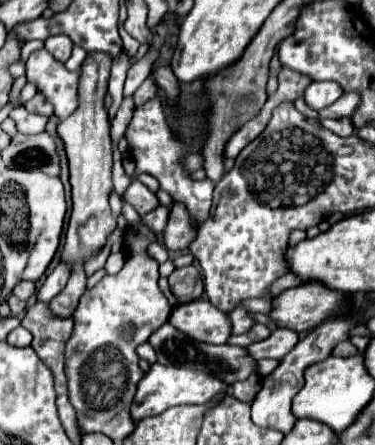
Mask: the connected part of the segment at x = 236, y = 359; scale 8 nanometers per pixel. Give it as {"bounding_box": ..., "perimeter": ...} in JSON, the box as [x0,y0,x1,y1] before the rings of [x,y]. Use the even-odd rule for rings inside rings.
{"bounding_box":[150,323,258,385],"perimeter":[[[170,323],[162,325],[150,339],[152,339],[152,347],[158,353],[158,363],[176,365],[176,367],[180,365],[180,367],[186,367],[186,369],[194,369],[198,373],[208,373],[208,375],[220,379],[226,385],[234,385],[236,381],[244,381],[252,373],[256,373],[256,369],[258,369],[256,359],[252,359],[244,347],[234,347],[234,345],[228,345],[228,343],[224,343],[224,345],[200,343],[200,341],[194,341],[192,337],[188,337],[186,333],[178,331]]]}

